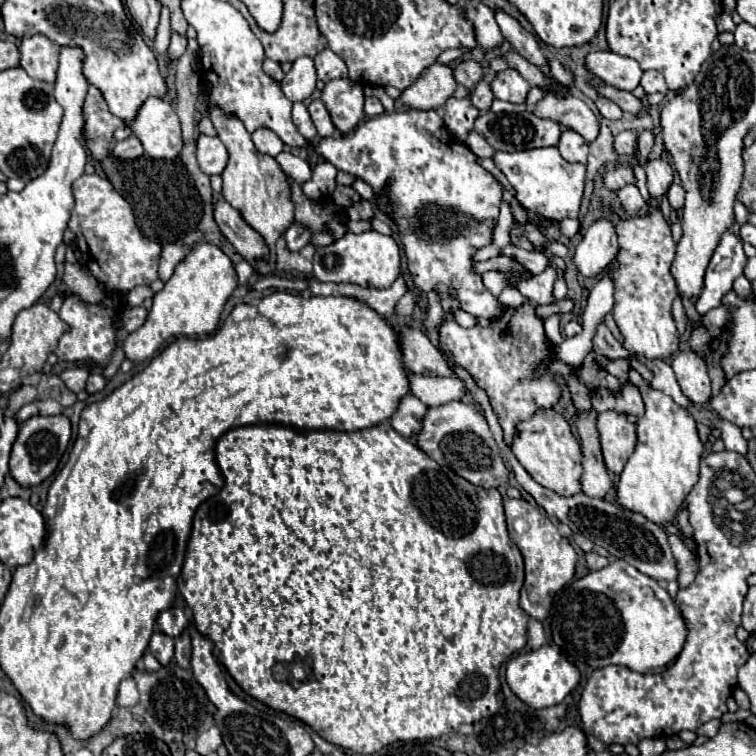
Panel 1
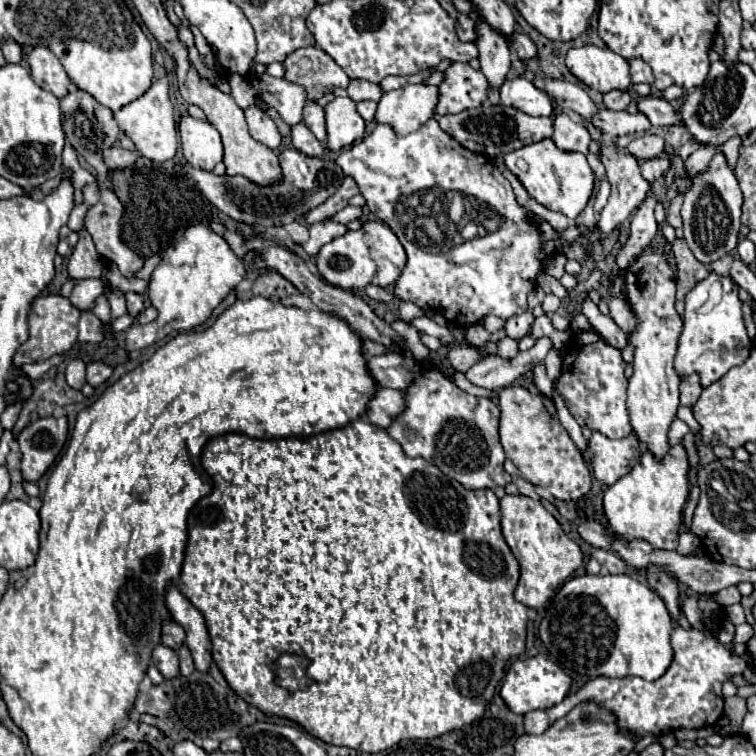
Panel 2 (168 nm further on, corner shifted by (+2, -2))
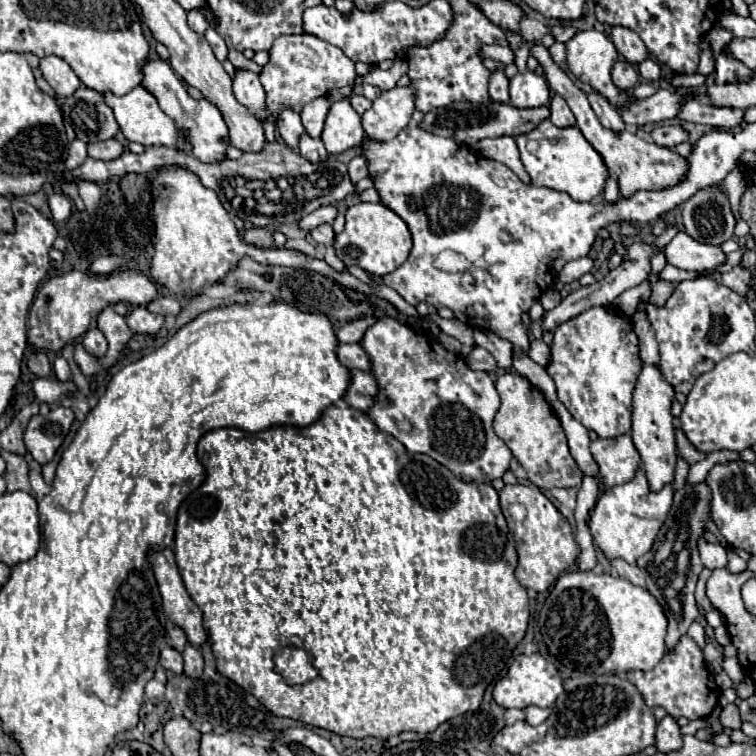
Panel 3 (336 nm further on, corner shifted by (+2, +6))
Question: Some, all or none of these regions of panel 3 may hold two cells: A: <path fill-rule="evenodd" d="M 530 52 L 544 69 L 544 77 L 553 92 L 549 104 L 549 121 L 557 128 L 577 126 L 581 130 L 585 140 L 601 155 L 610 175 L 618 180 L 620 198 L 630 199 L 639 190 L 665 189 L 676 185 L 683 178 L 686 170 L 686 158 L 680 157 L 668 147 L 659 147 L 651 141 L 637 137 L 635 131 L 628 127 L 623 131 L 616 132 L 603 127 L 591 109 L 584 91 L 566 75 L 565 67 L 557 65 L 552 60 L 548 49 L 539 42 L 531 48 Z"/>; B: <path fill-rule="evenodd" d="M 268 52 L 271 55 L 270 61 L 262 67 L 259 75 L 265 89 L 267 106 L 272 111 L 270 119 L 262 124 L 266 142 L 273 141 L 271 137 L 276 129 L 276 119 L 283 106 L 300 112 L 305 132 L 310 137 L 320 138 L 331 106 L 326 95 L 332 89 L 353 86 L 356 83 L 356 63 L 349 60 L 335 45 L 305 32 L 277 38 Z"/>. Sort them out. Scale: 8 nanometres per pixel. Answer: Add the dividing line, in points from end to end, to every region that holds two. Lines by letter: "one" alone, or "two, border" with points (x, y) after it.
A: two, border (553, 93), (559, 95), (566, 102), (577, 125)
B: two, border (325, 96), (312, 98), (300, 111)

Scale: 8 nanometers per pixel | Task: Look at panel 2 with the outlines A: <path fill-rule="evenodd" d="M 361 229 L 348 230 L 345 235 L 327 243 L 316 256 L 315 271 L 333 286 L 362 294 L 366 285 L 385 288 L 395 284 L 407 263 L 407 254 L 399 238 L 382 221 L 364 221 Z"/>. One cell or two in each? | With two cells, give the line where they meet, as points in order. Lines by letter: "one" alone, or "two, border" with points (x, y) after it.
A: one

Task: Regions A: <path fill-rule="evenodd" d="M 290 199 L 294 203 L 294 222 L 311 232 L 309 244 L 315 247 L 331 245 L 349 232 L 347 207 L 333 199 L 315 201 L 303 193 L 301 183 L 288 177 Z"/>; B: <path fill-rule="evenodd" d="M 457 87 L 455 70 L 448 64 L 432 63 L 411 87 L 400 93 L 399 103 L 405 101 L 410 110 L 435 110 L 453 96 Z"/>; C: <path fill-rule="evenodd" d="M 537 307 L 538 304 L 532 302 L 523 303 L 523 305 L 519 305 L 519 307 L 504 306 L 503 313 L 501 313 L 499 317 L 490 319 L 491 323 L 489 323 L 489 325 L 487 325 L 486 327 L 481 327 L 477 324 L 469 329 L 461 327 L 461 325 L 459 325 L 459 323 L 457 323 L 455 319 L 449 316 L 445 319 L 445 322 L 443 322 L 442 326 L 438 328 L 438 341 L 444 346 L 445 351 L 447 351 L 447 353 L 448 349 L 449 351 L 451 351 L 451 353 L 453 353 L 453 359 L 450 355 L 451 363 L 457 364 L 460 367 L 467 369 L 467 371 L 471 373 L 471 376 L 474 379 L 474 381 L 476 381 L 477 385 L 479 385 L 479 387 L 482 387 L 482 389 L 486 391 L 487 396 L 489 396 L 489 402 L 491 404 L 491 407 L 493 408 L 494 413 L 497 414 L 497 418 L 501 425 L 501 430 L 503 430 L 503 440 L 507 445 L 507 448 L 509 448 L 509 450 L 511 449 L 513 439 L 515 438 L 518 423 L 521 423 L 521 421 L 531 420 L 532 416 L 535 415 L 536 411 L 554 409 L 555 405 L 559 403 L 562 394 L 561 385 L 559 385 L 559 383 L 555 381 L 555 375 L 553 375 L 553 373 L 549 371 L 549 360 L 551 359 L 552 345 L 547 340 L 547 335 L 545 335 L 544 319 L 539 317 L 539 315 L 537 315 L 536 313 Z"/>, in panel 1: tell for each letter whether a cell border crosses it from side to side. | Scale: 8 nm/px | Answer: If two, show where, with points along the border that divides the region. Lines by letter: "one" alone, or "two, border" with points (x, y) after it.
A: one
B: one
C: one

